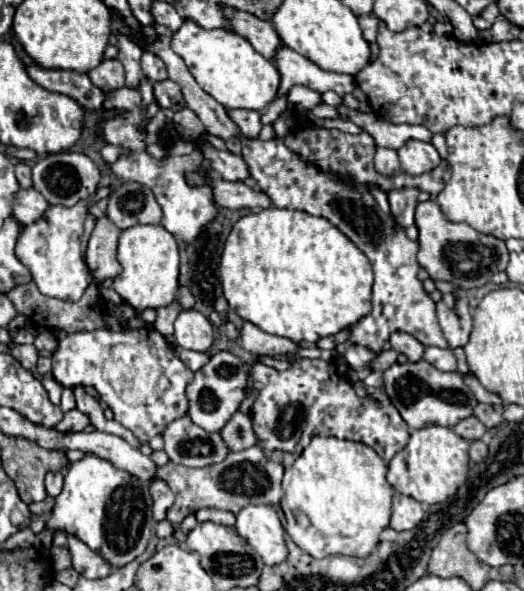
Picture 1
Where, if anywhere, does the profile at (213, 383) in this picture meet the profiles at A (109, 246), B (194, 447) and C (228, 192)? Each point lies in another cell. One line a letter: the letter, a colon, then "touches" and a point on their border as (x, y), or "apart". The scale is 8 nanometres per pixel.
A: apart
B: touches (201, 426)
C: apart

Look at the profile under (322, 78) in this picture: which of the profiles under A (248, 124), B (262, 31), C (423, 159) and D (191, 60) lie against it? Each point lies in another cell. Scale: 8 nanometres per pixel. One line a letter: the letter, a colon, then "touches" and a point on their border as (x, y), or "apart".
A: touches (260, 119)
B: touches (277, 52)
C: apart
D: touches (278, 87)

